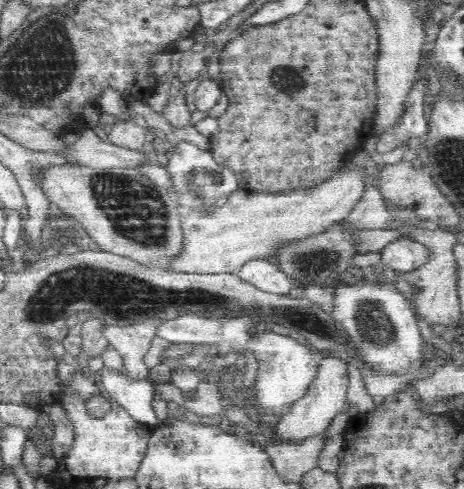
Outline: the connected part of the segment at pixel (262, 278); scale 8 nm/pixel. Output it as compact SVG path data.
M253 259L245 263L235 274L253 286L272 294L285 295L295 288L293 279L270 259Z

